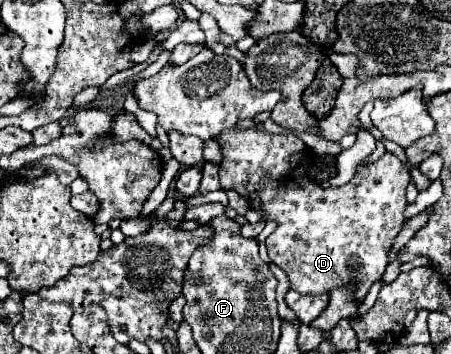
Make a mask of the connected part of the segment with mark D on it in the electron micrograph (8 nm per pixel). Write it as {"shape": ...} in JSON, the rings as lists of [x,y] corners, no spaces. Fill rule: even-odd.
{"shape":[[[225,129],[215,137],[221,147],[221,163],[219,163],[219,179],[221,187],[229,187],[237,191],[241,197],[249,201],[251,209],[263,213],[263,221],[277,223],[275,231],[267,237],[265,247],[275,265],[279,265],[289,281],[291,289],[307,295],[329,293],[335,287],[349,287],[355,283],[355,299],[365,299],[371,285],[379,281],[389,263],[387,251],[391,247],[393,237],[403,227],[403,211],[407,207],[405,187],[409,183],[409,171],[405,165],[393,155],[385,153],[375,163],[359,163],[353,179],[341,187],[323,187],[323,181],[309,177],[309,169],[315,159],[307,153],[305,143],[291,131],[269,133],[263,129]]]}

